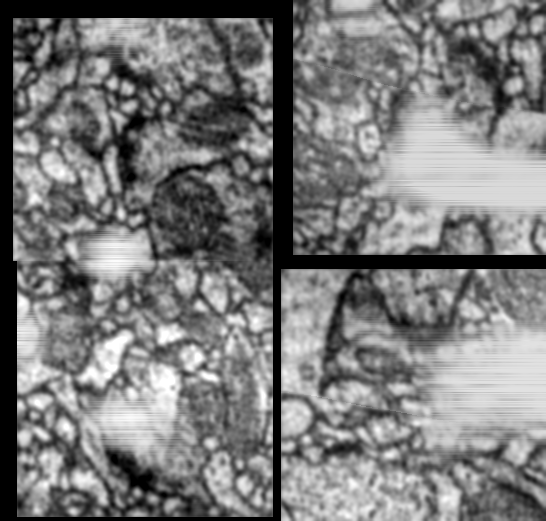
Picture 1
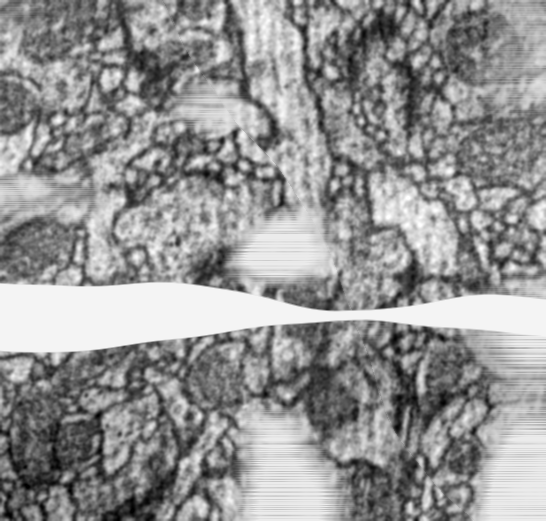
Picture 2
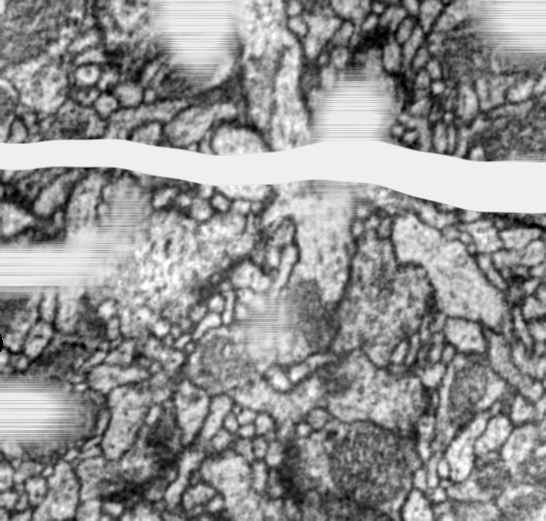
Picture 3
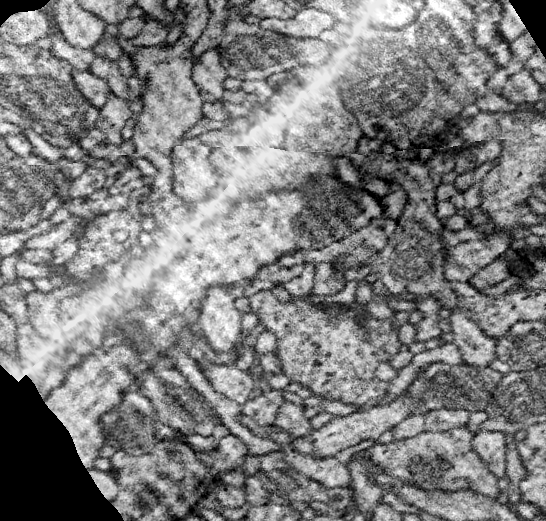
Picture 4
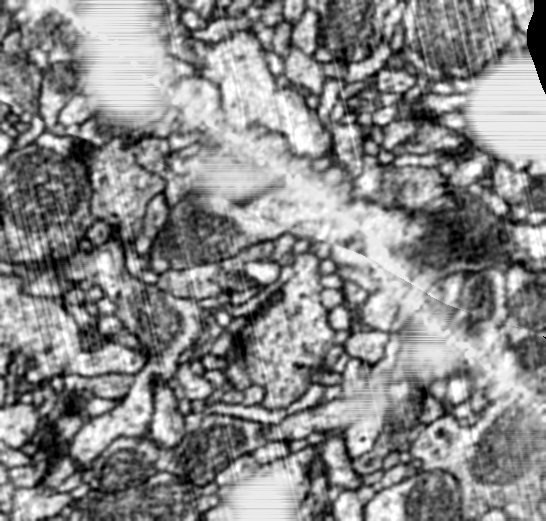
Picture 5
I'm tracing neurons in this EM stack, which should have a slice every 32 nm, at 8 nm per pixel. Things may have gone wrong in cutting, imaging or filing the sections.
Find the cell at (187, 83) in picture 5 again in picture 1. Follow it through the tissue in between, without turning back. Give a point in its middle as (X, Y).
(97, 68)

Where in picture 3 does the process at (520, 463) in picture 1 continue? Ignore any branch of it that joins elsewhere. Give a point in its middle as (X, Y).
(13, 219)

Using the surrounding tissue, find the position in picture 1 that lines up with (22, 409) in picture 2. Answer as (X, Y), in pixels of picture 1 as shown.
(256, 365)

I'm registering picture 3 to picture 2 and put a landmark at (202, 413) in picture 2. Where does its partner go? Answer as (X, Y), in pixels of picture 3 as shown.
(206, 395)

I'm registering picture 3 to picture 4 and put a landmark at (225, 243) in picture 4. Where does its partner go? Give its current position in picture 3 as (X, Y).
(333, 210)

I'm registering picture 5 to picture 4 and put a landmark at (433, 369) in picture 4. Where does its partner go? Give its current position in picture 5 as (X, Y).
(216, 423)

